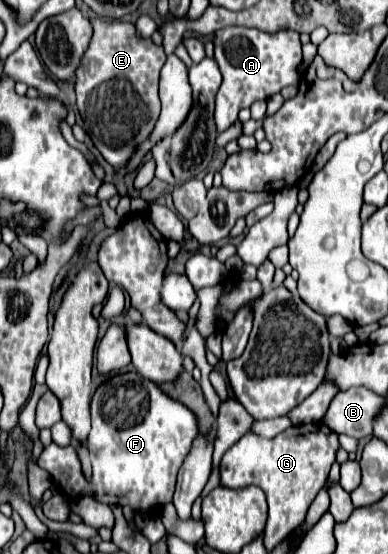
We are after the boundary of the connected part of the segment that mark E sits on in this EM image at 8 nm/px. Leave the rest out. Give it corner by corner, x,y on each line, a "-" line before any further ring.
92,19
92,25
94,25
92,43
84,53
84,63
80,65
80,71
76,73
76,103
84,119
84,131
90,135
94,147
102,153
102,157
110,165
124,167
134,157
138,145
150,139
154,125
160,117
158,79
160,79
160,69
166,63
166,53
164,47
156,45
150,37
138,37
136,27
132,23
120,23
120,21
106,23
102,19

